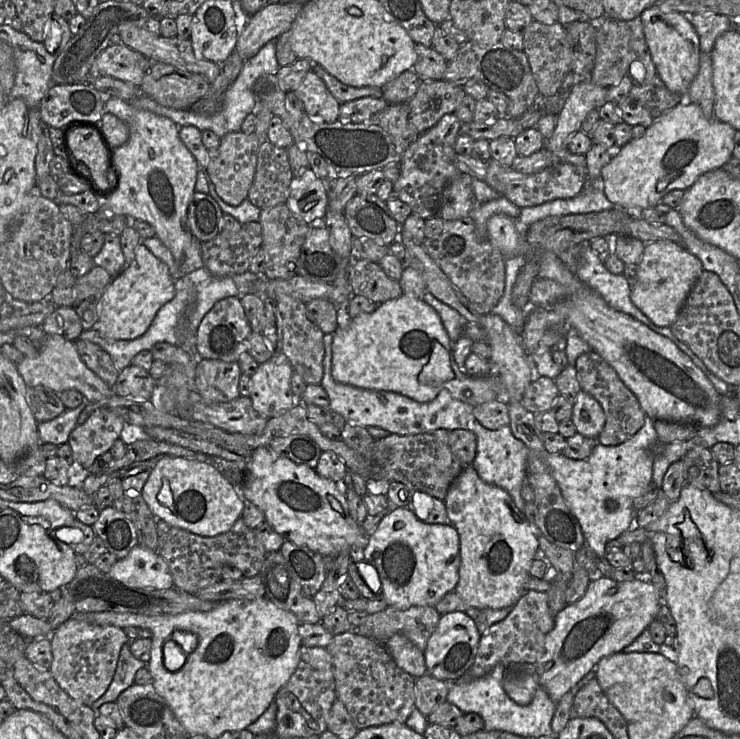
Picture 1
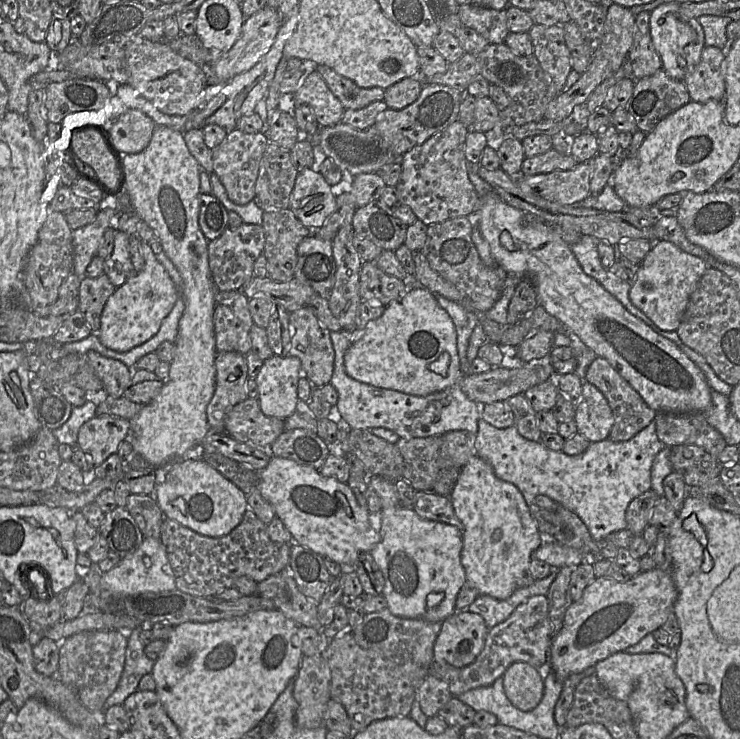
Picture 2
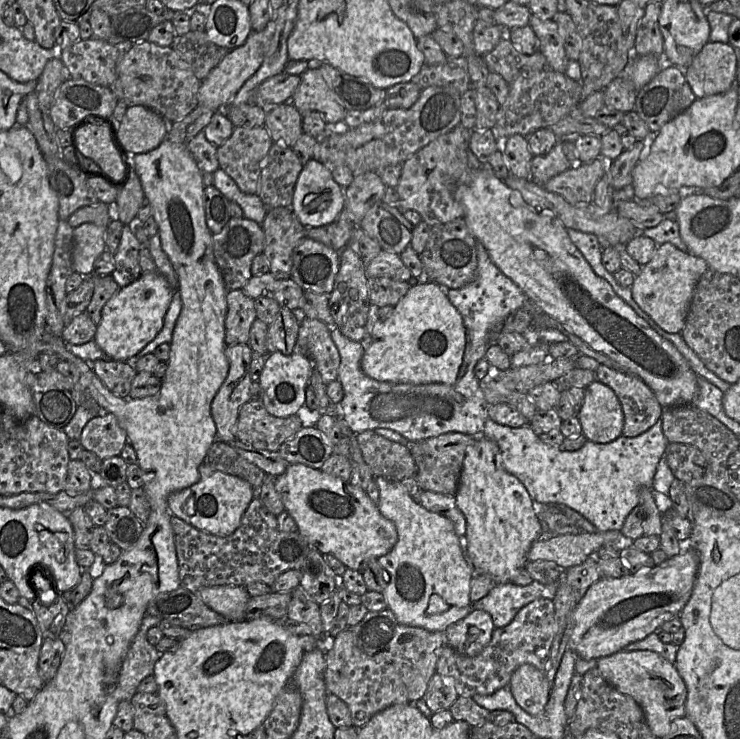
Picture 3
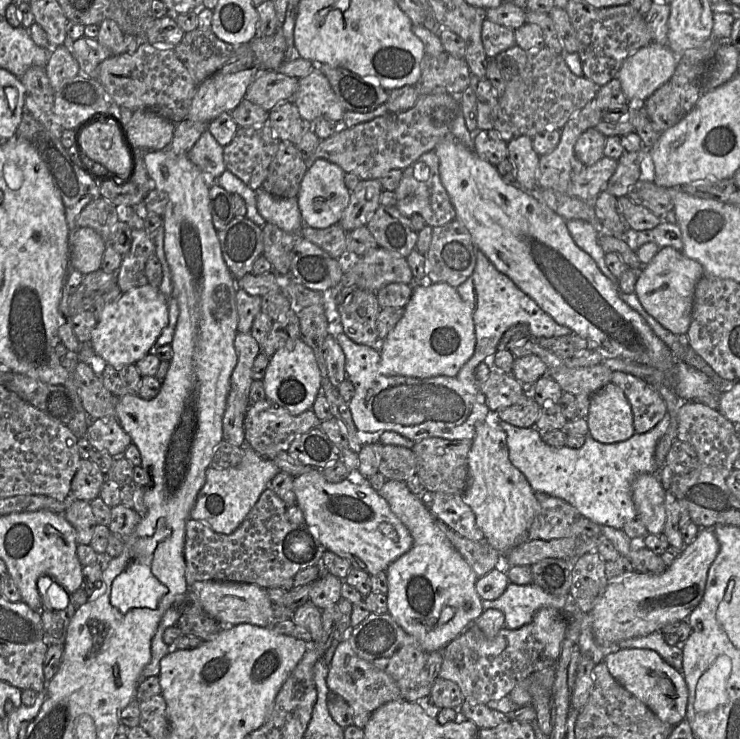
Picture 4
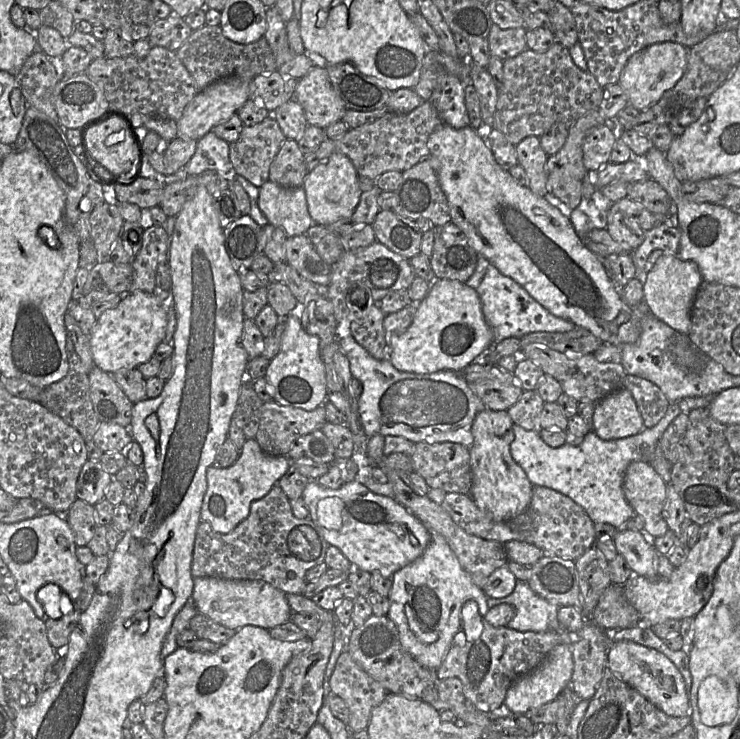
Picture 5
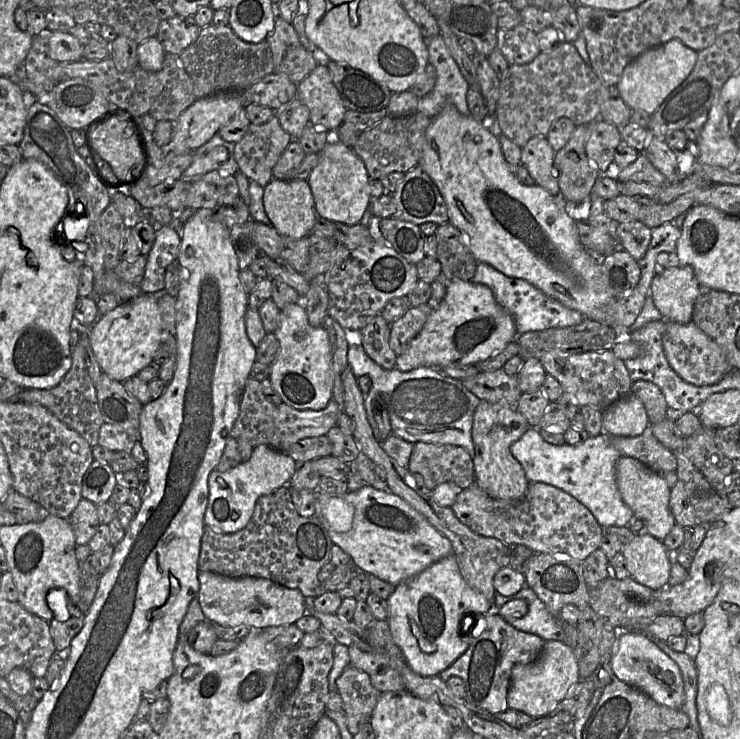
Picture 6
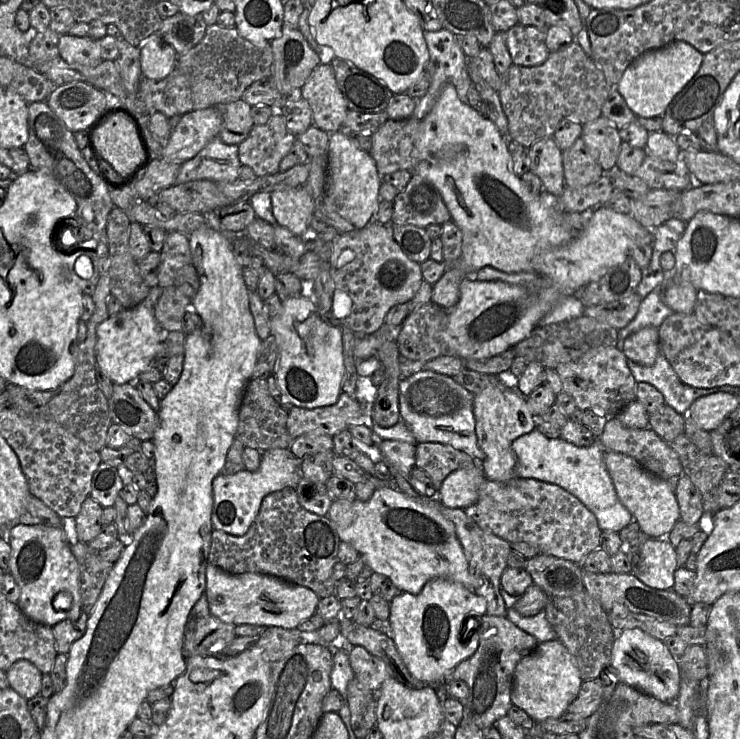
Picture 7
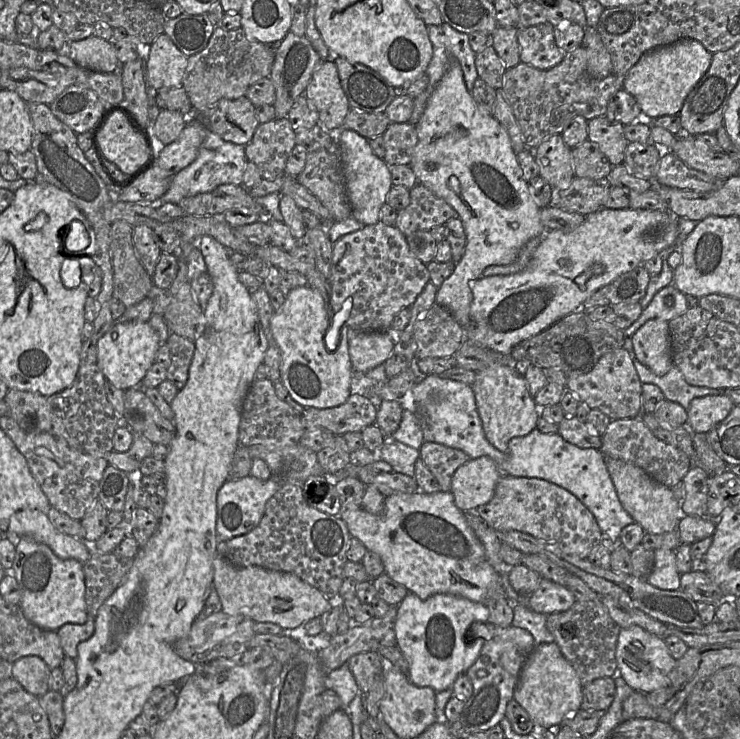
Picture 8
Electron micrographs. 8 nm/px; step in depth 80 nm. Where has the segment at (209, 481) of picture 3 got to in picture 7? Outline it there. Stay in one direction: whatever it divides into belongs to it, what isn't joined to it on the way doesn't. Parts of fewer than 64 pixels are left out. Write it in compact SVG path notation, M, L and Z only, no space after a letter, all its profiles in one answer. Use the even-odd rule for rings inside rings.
M281 448L262 452L260 467L257 471L251 472L244 469L233 475L217 475L212 482L211 523L213 529L233 536L246 534L255 521L265 496L285 487L295 487L300 478L299 459L289 449Z

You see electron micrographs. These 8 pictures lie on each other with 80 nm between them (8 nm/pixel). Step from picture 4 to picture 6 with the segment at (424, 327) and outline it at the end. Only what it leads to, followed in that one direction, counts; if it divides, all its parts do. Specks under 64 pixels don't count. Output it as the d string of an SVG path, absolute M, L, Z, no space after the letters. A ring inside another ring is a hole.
M450 280L444 299L433 306L419 334L411 341L407 350L397 356L396 369L408 372L418 367L440 369L445 366L473 365L502 351L515 337L516 327L513 317L497 303L489 287L472 281Z

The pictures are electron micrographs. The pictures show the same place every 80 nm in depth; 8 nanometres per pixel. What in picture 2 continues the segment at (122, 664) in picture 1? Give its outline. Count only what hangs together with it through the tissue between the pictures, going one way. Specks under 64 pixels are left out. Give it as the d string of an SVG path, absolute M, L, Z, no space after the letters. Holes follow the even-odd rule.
M143 627L133 629L128 637L125 664L119 683L104 703L103 711L114 705L122 705L125 699L138 690L138 684L145 674L152 673L155 661L144 653L145 644L141 640Z

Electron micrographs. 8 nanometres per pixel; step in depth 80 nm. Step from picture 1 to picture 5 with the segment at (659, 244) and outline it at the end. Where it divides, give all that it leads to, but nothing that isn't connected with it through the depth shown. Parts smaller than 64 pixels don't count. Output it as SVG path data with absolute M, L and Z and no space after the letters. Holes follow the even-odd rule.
M664 253L652 266L643 284L643 302L647 312L675 331L688 334L691 327L691 309L702 281L699 267L694 261Z

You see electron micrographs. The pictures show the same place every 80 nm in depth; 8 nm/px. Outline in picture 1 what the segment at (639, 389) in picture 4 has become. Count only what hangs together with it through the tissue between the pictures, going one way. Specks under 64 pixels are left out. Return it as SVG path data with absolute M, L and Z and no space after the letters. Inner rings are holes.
M595 351L581 354L575 362L580 389L594 397L605 413L603 430L597 442L605 446L617 446L630 439L644 424L646 414L638 399L623 383L616 371Z

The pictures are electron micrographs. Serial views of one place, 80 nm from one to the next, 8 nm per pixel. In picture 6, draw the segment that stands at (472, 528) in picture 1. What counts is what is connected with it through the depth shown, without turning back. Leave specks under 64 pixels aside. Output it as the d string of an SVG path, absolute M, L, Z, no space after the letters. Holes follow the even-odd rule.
M480 401L476 407L472 425L475 483L490 497L518 500L525 495L529 481L521 464L512 455L510 446L530 428L526 418L516 407L487 401Z

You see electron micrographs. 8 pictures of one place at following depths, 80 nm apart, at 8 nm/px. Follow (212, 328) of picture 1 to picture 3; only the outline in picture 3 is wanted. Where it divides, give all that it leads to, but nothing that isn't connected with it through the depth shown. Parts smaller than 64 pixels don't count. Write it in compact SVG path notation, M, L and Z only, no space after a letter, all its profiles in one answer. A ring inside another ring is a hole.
M241 289L226 294L225 344L249 344L250 328L256 319L254 299L244 295Z

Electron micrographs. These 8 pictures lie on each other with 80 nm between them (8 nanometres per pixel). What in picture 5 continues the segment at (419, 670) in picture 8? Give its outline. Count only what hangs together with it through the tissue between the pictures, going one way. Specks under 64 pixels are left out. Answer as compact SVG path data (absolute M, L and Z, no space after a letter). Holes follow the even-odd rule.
M430 529L429 532L431 539L423 554L414 562L396 571L391 577L392 587L388 595L390 606L387 616L395 623L403 647L422 666L437 670L451 647L455 635L462 628L461 610L464 604L467 601L476 602L482 616L486 615L489 607L487 595L473 583L446 540Z

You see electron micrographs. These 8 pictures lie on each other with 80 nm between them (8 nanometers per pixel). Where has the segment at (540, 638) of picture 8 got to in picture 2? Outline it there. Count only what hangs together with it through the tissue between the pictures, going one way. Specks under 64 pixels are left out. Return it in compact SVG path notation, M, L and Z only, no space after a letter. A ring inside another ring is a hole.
M552 571L546 578L536 580L528 587L517 588L505 600L498 600L488 595L479 595L466 611L480 615L490 630L508 619L514 610L529 598L537 595L546 596L555 577L556 572Z

